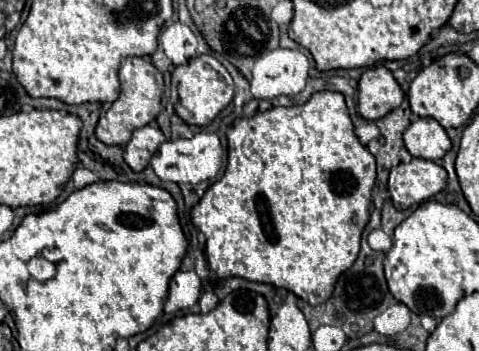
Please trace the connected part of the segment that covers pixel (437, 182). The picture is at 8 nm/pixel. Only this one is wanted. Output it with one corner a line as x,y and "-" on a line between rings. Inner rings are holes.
412,158
408,164
400,162
390,170
388,192
396,210
416,206
446,188
446,170
430,160

